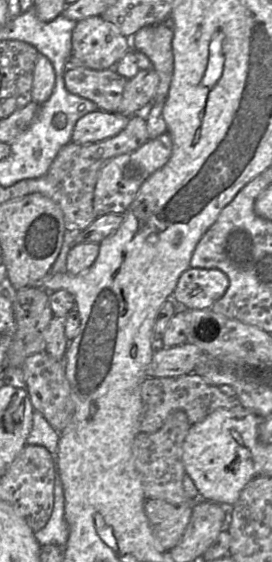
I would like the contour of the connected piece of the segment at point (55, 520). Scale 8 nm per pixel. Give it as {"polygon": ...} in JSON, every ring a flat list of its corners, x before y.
{"polygon":[[56,470,54,489,54,508,48,523,35,537,41,546,56,544,65,546,69,536,69,527,64,518,64,491]]}

